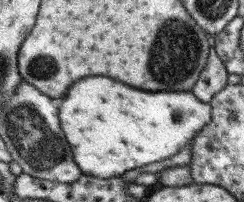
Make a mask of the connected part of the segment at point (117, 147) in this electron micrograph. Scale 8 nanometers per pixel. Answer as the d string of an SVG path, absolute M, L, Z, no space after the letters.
M81 78L77 80L65 94L61 106L59 106L59 126L65 134L65 140L69 142L71 146L71 152L73 152L73 163L77 164L77 168L82 174L93 176L99 179L119 177L125 170L131 170L131 168L139 168L139 166L145 166L145 164L153 164L153 162L161 162L173 154L177 154L183 146L185 146L196 133L206 126L210 119L210 105L205 102L201 102L190 91L185 92L145 92L145 90L135 90L135 88L127 88L111 78Z

